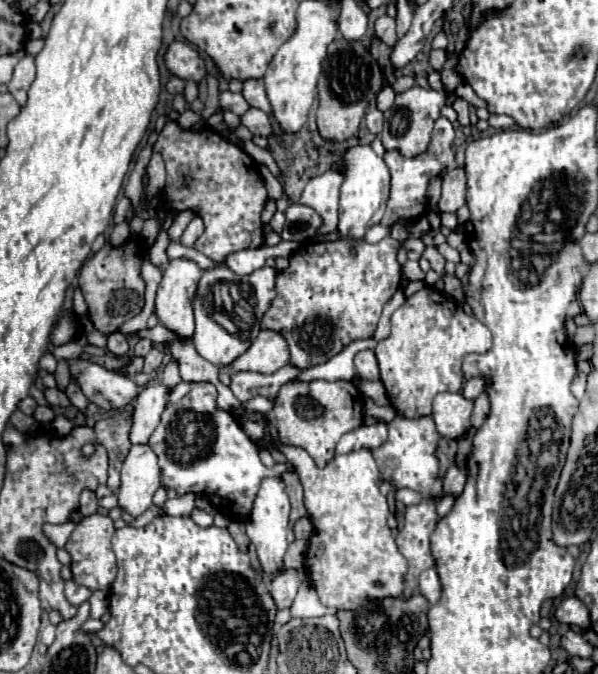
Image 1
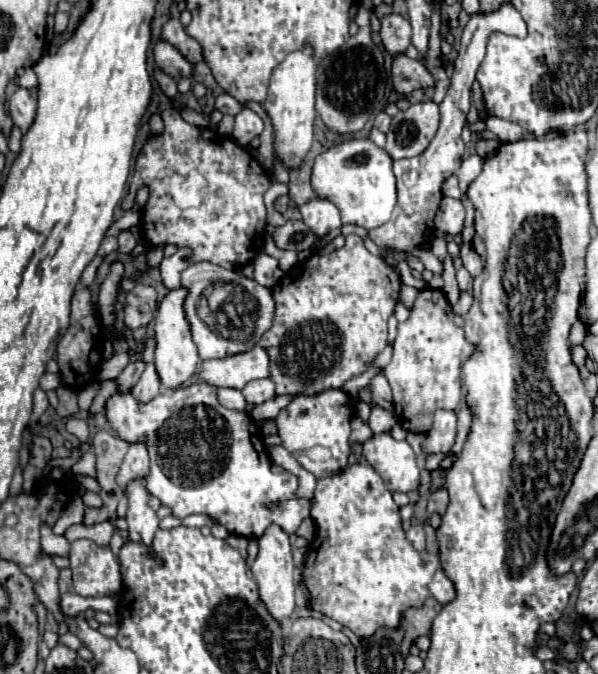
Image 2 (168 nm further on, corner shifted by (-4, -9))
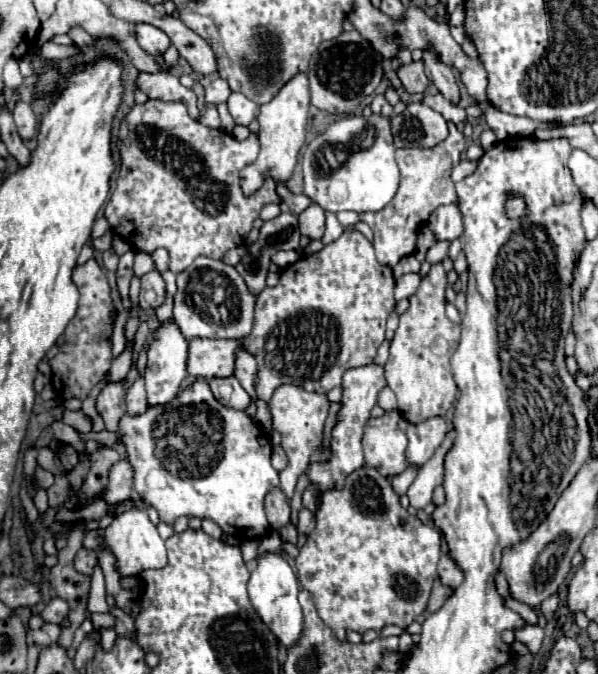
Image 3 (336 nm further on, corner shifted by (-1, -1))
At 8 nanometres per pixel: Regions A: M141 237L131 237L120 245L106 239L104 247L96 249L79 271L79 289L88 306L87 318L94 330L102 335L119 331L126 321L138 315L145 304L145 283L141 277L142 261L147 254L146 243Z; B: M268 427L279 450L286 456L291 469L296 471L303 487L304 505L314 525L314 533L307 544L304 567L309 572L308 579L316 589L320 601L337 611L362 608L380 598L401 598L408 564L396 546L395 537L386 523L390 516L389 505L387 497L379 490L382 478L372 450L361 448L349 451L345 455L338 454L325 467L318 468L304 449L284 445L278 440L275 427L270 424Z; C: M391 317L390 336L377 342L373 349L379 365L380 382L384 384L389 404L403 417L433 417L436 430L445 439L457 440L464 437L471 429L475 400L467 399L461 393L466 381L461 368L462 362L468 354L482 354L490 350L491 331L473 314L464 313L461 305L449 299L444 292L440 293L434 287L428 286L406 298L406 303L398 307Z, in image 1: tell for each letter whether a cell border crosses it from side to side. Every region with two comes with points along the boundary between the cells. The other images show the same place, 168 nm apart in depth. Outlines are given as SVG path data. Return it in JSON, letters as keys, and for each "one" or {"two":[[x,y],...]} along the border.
{"A":"one","B":"one","C":{"two":[[460,392],[438,392],[432,400],[431,415]]}}

